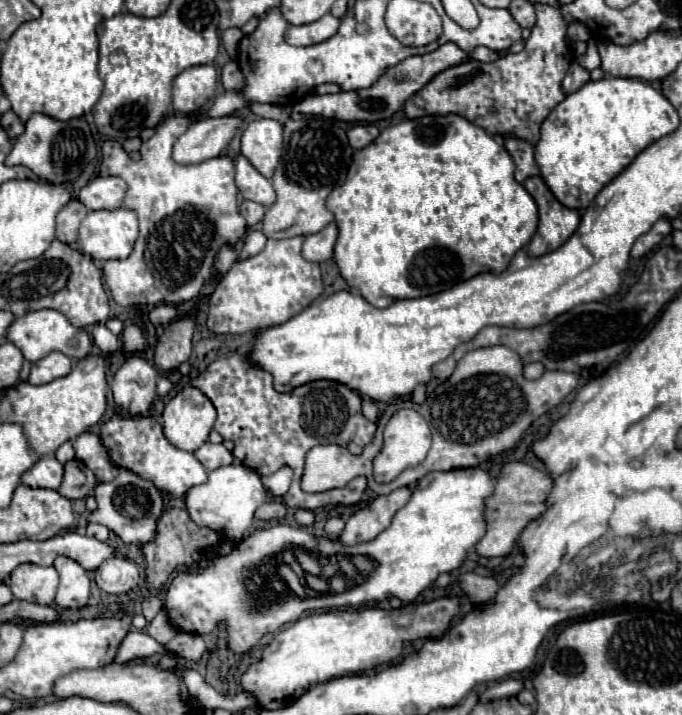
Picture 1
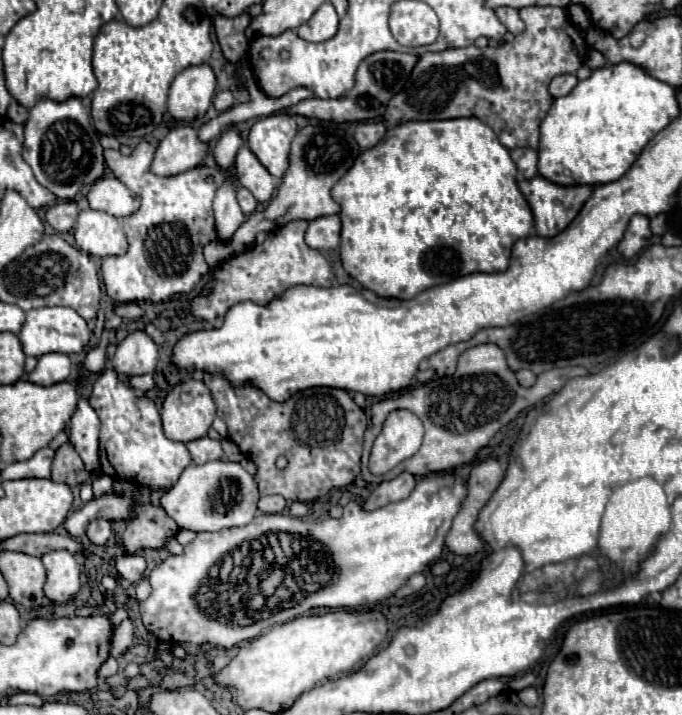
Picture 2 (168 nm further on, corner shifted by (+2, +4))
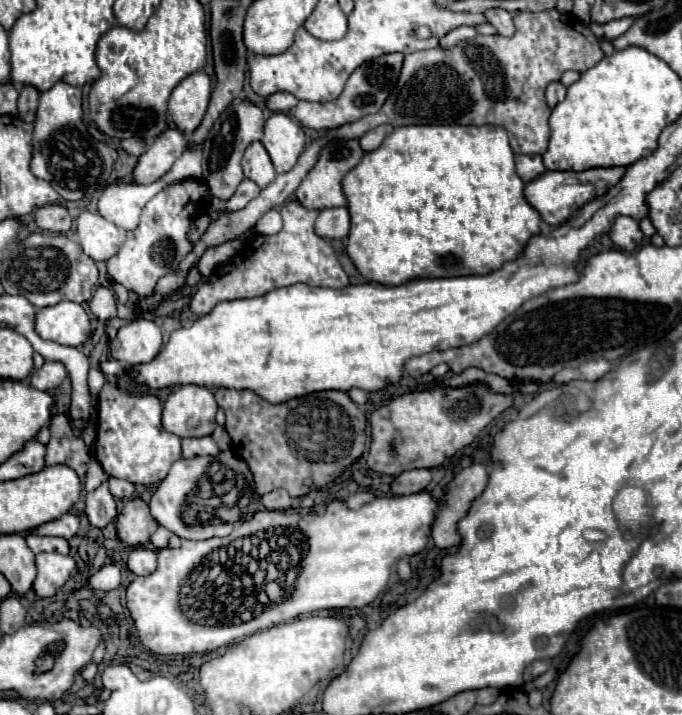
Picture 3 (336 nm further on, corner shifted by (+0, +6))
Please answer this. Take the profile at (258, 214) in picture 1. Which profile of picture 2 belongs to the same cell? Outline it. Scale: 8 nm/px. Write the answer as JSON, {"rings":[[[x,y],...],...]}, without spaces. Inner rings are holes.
{"rings":[[[243,186],[237,190],[237,202],[239,202],[239,206],[241,206],[241,210],[243,210],[245,216],[249,216],[249,214],[253,214],[257,210],[257,200]]]}

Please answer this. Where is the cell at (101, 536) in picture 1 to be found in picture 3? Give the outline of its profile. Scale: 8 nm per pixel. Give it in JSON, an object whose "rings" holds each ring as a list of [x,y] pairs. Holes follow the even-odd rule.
{"rings":[[[103,482],[99,488],[95,488],[93,492],[87,494],[87,500],[85,500],[87,508],[87,516],[89,516],[89,522],[97,528],[105,528],[115,516],[117,516],[117,508],[115,508],[115,500],[109,492],[109,484]]]}

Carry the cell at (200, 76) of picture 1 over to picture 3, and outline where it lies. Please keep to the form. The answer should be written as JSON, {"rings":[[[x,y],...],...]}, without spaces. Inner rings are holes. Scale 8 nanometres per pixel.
{"rings":[[[195,72],[177,84],[169,98],[169,116],[179,132],[191,134],[201,124],[209,96],[211,80],[205,72]]]}

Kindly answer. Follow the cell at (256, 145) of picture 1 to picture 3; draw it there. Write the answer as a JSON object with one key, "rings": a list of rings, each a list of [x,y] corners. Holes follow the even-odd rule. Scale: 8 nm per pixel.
{"rings":[[[277,112],[265,122],[261,142],[271,156],[275,170],[289,172],[305,148],[305,132],[299,122]]]}

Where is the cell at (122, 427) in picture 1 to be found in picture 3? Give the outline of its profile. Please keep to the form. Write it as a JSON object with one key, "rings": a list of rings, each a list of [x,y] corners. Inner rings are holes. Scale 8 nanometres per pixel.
{"rings":[[[109,382],[103,386],[99,394],[93,452],[109,476],[143,486],[159,484],[167,476],[171,464],[181,460],[181,438],[163,430],[161,410],[163,406],[153,394],[131,396]]]}

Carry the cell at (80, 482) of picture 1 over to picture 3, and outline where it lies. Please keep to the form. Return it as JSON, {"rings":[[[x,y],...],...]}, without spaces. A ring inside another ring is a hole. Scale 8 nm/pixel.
{"rings":[[[55,414],[49,424],[51,438],[47,442],[45,466],[51,464],[67,464],[71,466],[81,478],[87,472],[89,464],[89,450],[79,436],[75,436],[75,428],[67,414]]]}

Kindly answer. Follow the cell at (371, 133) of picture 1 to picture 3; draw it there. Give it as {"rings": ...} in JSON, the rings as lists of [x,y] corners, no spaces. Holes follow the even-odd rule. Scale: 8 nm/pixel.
{"rings":[[[379,126],[379,128],[369,130],[369,132],[359,140],[359,142],[361,142],[361,148],[363,148],[365,152],[371,152],[371,150],[379,148],[379,144],[389,136],[389,132],[391,132],[391,126]]]}

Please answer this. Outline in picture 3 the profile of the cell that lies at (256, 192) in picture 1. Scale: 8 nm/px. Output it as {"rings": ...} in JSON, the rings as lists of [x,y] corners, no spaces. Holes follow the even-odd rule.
{"rings":[[[251,142],[243,154],[245,178],[253,180],[259,188],[265,188],[275,178],[273,162],[261,142]]]}

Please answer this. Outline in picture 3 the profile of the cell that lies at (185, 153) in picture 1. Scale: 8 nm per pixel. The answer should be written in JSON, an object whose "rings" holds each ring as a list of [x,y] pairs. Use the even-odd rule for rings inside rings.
{"rings":[[[165,130],[157,136],[157,140],[139,156],[135,168],[133,168],[133,182],[135,184],[151,184],[157,178],[161,178],[173,162],[185,152],[187,140],[177,130]]]}

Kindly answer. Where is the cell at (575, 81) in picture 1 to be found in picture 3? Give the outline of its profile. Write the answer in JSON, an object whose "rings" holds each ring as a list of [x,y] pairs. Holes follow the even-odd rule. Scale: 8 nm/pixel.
{"rings":[[[553,82],[547,86],[547,92],[545,92],[545,98],[547,98],[547,106],[549,108],[555,108],[563,98],[565,98],[565,86],[561,82]]]}

